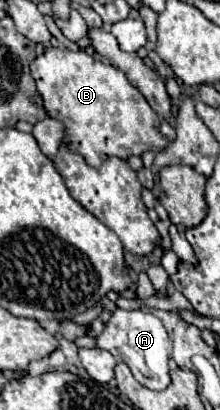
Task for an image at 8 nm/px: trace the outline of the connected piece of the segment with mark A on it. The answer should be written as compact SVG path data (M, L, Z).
M114 310L104 332L96 338L96 346L110 352L118 362L128 364L134 378L142 386L150 390L164 390L170 384L170 338L162 322L154 318L154 314L144 310Z

